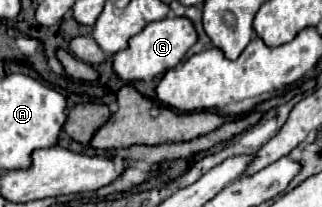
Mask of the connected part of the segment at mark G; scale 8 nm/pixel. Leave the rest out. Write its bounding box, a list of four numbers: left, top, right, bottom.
[114,16,198,82]

